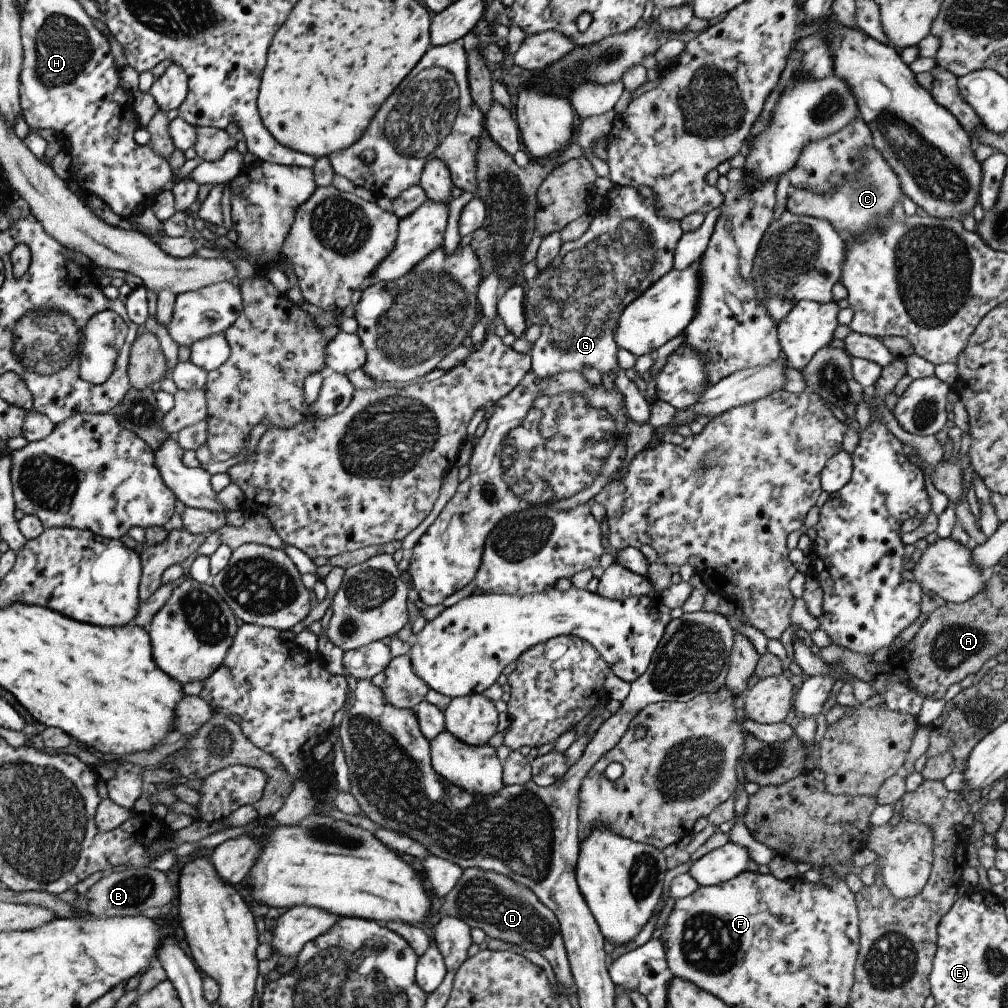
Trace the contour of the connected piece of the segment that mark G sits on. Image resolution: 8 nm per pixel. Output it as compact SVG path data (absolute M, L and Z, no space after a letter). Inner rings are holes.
M613 186L605 194L600 208L594 212L588 230L578 240L562 244L558 256L526 284L524 310L527 324L538 324L542 331L529 351L530 371L544 379L562 371L581 372L584 366L596 368L602 375L612 373L616 386L623 394L627 416L636 424L648 423L652 414L649 396L640 393L636 383L628 379L625 370L620 368L617 361L619 346L614 340L614 333L624 308L674 268L674 251L682 235L680 221L658 216L654 200L642 197L636 187Z

